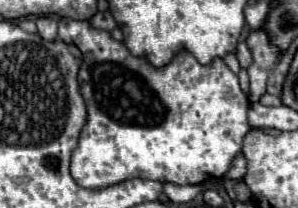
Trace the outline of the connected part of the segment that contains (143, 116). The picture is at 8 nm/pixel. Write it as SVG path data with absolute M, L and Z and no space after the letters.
M62 18L58 24L58 38L76 44L82 52L78 82L88 116L70 162L70 174L78 186L100 190L130 178L148 178L162 184L170 182L184 186L208 178L222 178L232 168L232 160L240 154L242 140L250 130L250 100L242 88L238 94L238 76L222 58L204 66L188 50L180 50L166 66L156 68L146 58L132 56L124 42L116 42L108 30L98 30L90 26L90 22L72 18Z

